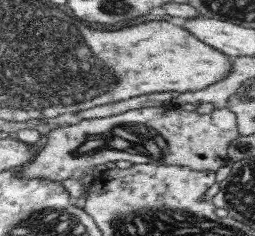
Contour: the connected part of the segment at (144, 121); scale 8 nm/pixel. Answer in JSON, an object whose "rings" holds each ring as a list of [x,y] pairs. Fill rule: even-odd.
{"rings":[[[170,102],[160,106],[133,108],[122,114],[102,118],[83,118],[79,123],[66,125],[51,131],[47,135],[47,144],[39,150],[38,156],[24,169],[23,177],[29,179],[45,178],[56,182],[73,178],[81,179],[87,168],[96,167],[106,162],[128,161],[134,164],[175,165],[195,171],[216,172],[219,167],[229,163],[227,146],[237,139],[235,114],[226,107],[214,109],[209,114],[197,114],[196,111],[184,111],[175,108]]]}

